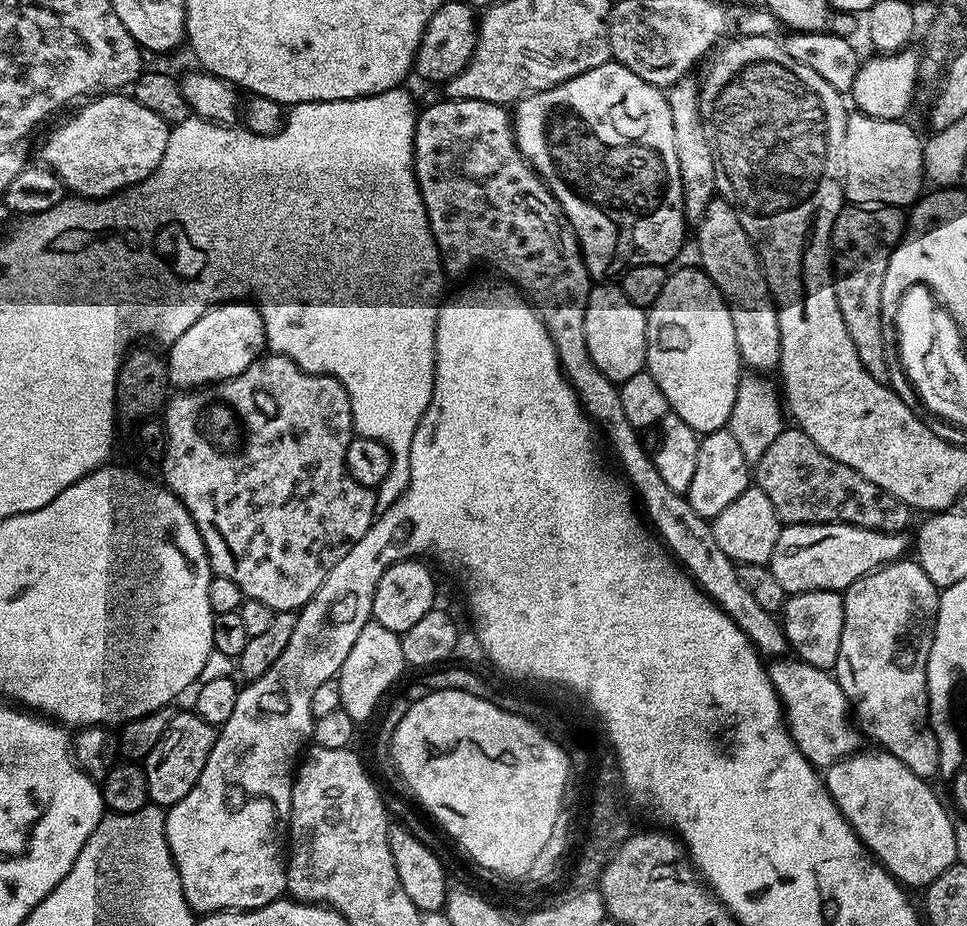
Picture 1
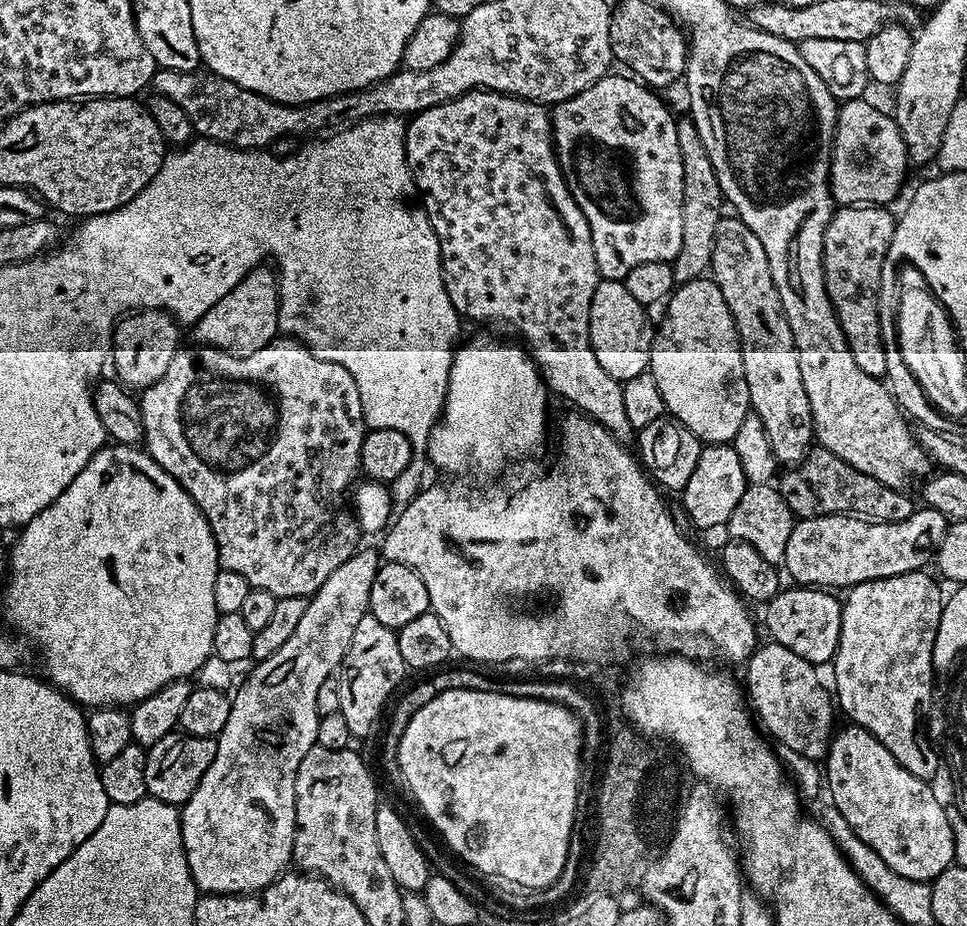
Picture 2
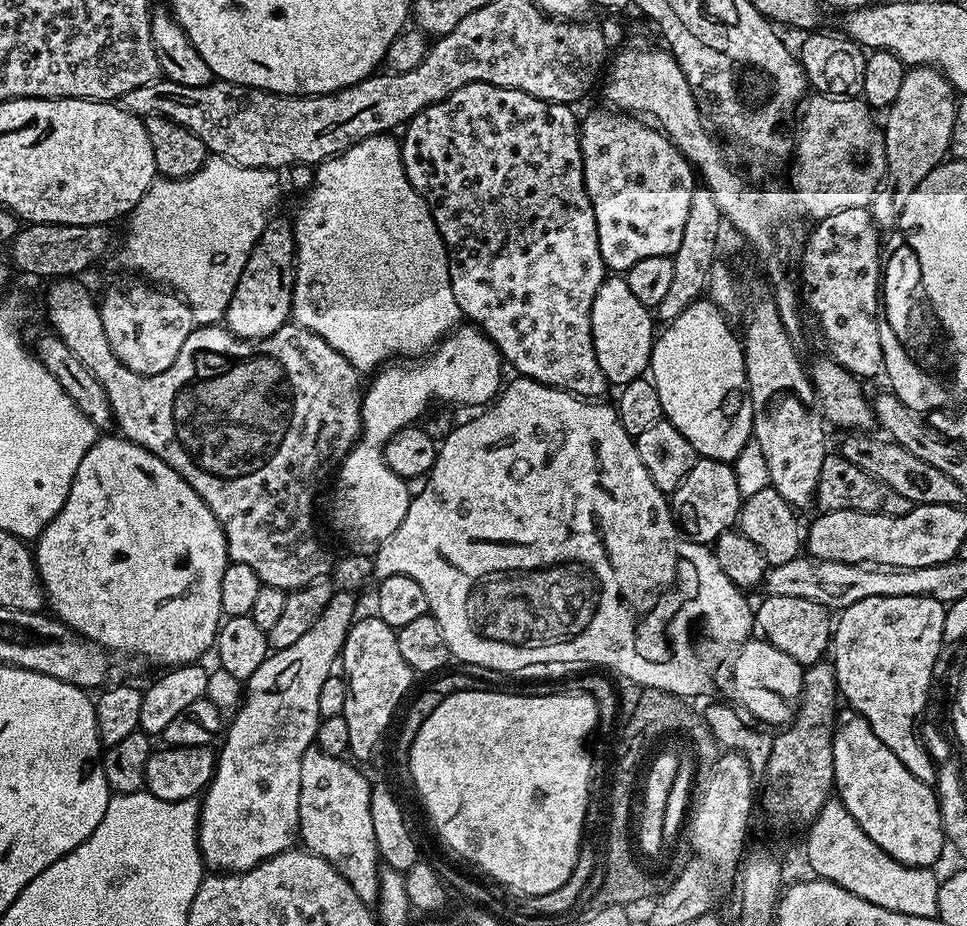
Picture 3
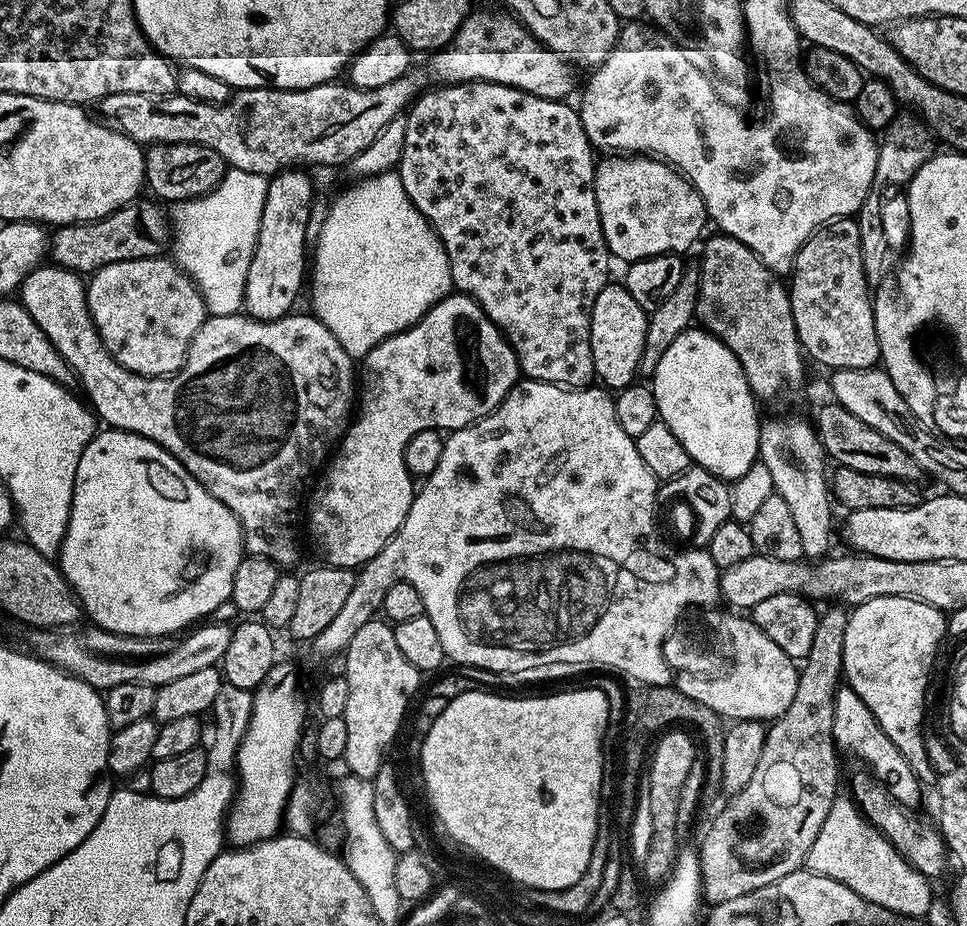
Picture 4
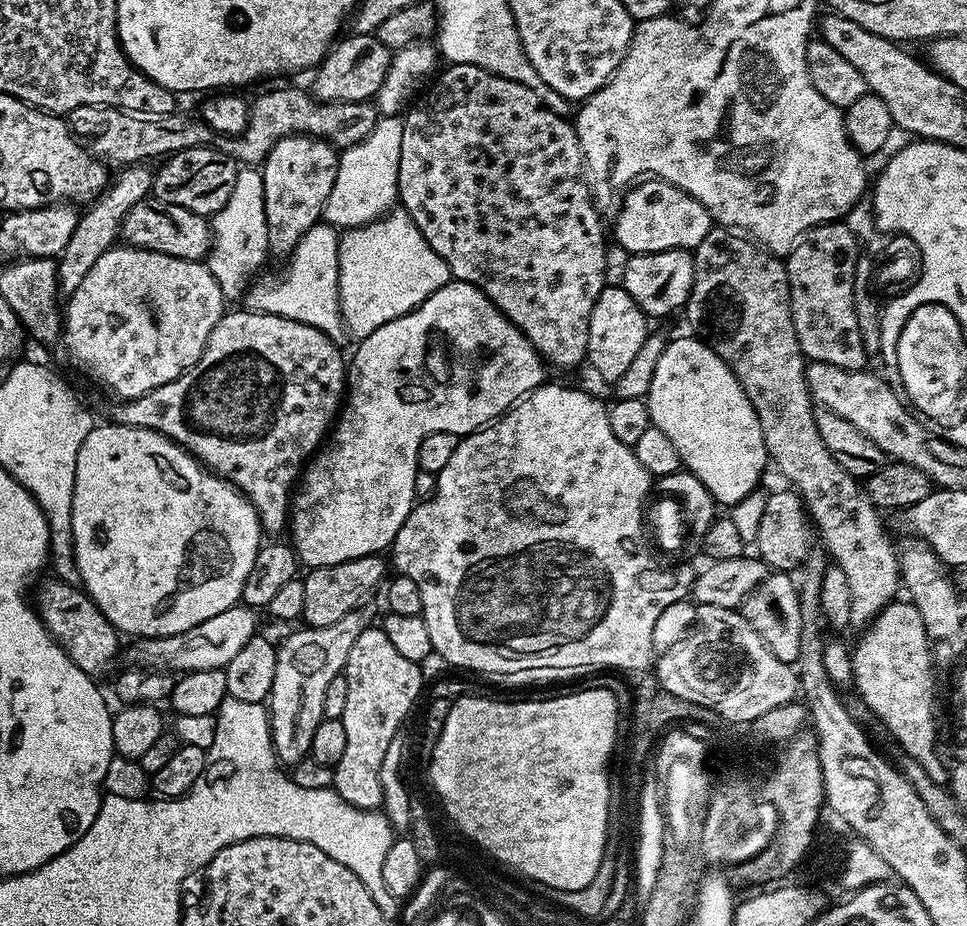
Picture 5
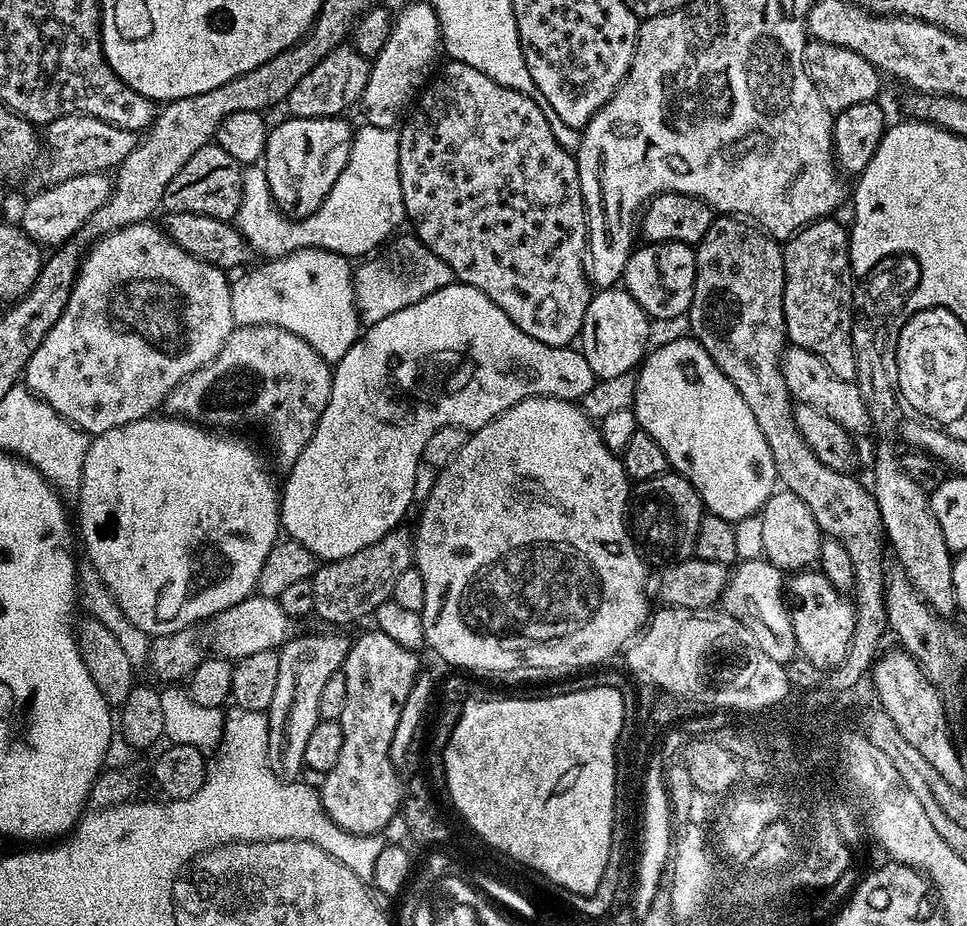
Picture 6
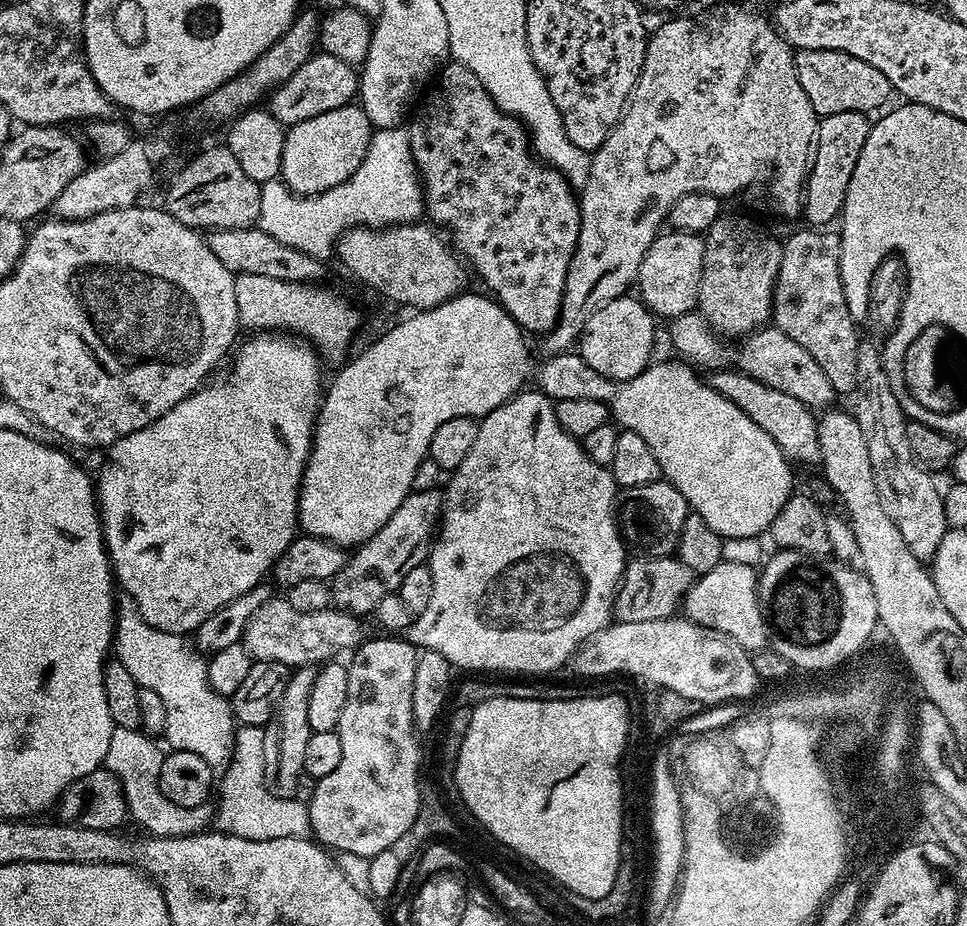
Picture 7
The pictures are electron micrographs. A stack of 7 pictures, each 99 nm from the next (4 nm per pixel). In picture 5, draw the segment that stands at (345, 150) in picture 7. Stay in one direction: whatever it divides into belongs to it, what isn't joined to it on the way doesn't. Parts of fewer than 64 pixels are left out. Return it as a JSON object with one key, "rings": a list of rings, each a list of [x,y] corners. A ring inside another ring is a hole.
{"rings":[[[287,136],[272,147],[262,165],[262,175],[268,251],[273,257],[291,256],[302,234],[306,234],[310,226],[321,223],[324,203],[334,187],[339,161],[337,149],[316,136]]]}

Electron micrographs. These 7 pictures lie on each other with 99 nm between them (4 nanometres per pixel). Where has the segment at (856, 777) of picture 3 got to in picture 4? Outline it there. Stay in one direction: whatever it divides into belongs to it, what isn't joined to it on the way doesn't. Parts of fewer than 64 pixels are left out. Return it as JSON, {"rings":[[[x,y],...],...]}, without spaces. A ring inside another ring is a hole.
{"rings":[[[847,686],[837,688],[834,714],[837,723],[834,726],[832,737],[836,739],[837,749],[841,753],[849,752],[854,759],[861,760],[864,763],[861,765],[888,787],[889,792],[898,803],[916,806],[920,800],[920,791],[922,791],[920,779],[914,774],[914,770],[910,770],[910,762],[906,762],[902,750],[898,750],[898,746],[894,746],[894,742],[890,742],[890,738],[886,738],[882,726],[878,726],[874,722],[860,724],[863,720],[869,719],[868,708],[862,702],[862,698],[858,698],[858,694],[854,694],[852,688]]]}

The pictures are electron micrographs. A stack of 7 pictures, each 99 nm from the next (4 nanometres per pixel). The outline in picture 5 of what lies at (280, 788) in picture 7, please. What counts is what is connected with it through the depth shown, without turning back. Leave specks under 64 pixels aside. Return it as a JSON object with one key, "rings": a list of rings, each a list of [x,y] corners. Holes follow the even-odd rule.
{"rings":[[[363,607],[355,608],[346,618],[338,618],[331,626],[325,628],[310,628],[300,626],[297,632],[292,632],[284,641],[279,641],[276,649],[276,671],[288,676],[301,676],[300,705],[296,708],[296,729],[292,732],[292,745],[282,752],[288,760],[300,760],[307,757],[312,750],[314,730],[324,721],[326,710],[326,690],[334,678],[338,678],[346,666],[346,658],[350,658],[350,649],[358,642],[358,634],[369,627],[370,620]]]}

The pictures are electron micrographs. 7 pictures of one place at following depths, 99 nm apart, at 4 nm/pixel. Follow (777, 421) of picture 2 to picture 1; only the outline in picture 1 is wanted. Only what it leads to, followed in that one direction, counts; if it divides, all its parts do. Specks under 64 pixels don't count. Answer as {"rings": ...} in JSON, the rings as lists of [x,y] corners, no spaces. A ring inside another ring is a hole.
{"rings":[[[714,198],[710,206],[706,206],[704,216],[695,225],[696,248],[700,251],[699,267],[705,277],[712,279],[711,287],[724,297],[724,302],[730,310],[730,318],[734,322],[734,338],[740,351],[740,359],[748,364],[753,373],[768,374],[768,371],[780,367],[780,335],[778,334],[778,314],[776,301],[772,298],[772,291],[768,288],[768,280],[764,276],[764,267],[760,264],[760,257],[756,255],[756,247],[752,239],[746,234],[738,214],[731,204],[723,198]]]}

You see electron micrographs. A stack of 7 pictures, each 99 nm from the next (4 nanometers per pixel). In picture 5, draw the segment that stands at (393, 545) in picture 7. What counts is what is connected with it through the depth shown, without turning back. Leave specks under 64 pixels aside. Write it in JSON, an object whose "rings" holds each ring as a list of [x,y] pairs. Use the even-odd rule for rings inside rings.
{"rings":[[[380,554],[366,558],[354,558],[350,562],[338,562],[338,566],[311,569],[307,573],[308,576],[303,577],[306,586],[302,605],[303,623],[310,628],[325,628],[338,622],[338,618],[346,618],[346,614],[350,614],[355,608],[365,603],[363,600],[376,587],[379,589],[385,583],[389,572],[390,568],[385,557]]]}

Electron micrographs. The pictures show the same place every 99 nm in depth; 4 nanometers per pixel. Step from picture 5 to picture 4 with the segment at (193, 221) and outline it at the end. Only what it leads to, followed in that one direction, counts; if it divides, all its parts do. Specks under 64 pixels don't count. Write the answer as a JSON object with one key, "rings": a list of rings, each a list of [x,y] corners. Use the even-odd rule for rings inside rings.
{"rings":[[[137,198],[101,220],[59,225],[50,236],[51,263],[57,268],[69,268],[71,272],[91,274],[114,262],[163,257],[169,251],[174,235],[170,227],[170,216],[167,211],[160,209],[163,207],[155,199],[144,199]]]}

